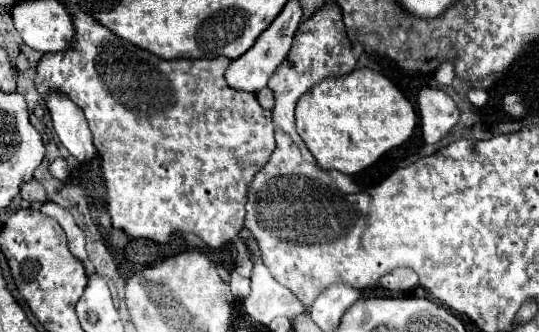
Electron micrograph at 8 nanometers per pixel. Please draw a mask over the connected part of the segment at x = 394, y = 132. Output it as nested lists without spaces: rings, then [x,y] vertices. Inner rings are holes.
[[[356,69],[350,75],[314,85],[296,105],[296,127],[318,167],[356,175],[374,165],[394,145],[402,145],[412,137],[416,113],[388,77],[372,69]]]

